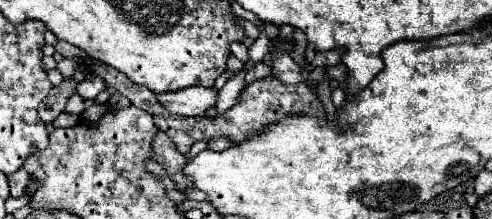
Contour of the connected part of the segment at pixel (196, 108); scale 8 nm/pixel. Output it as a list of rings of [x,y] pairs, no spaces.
[[[190,86],[186,90],[158,94],[158,102],[172,114],[204,116],[218,102],[218,90],[206,86]]]

